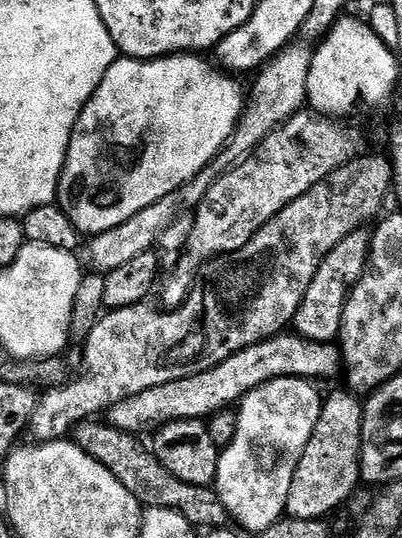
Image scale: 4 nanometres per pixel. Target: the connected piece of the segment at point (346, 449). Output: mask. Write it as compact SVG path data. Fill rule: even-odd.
M342 388L321 403L319 424L315 424L307 448L295 468L291 492L287 492L285 514L295 521L328 519L353 493L361 482L361 416L363 402L358 395Z

